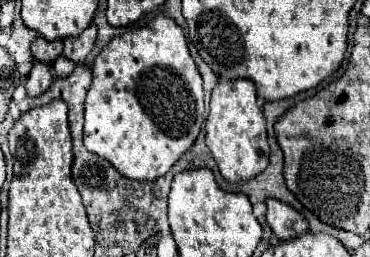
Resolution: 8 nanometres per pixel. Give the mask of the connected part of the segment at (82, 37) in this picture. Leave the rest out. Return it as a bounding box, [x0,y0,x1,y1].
[63,22,97,62]

